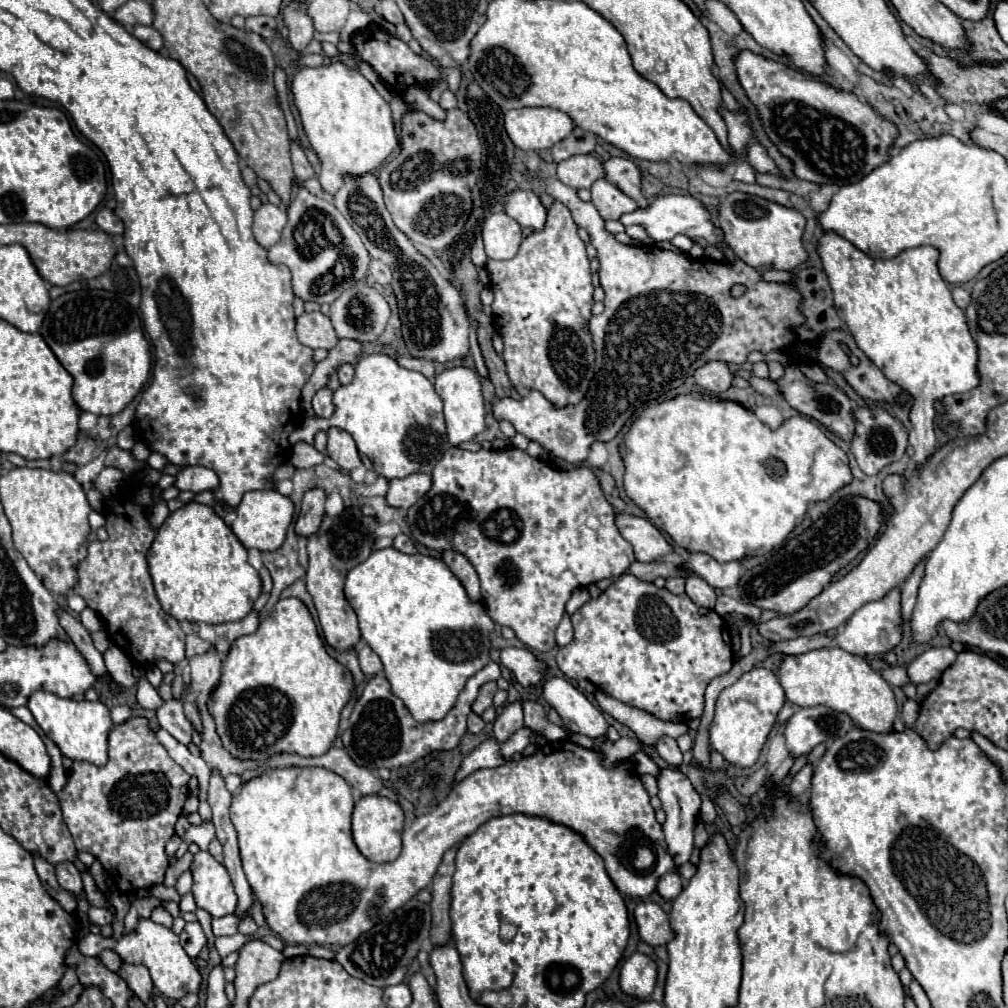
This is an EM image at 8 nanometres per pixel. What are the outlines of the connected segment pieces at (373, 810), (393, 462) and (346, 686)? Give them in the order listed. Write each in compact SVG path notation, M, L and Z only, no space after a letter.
M364 795L356 805L352 813L352 837L360 853L376 863L394 861L400 855L400 837L402 837L402 825L404 825L404 813L398 803L390 801L382 795Z
M384 353L362 357L354 365L354 371L352 383L340 385L334 391L334 415L330 419L306 419L292 433L292 443L304 441L312 445L318 429L328 431L330 427L340 427L354 437L358 451L372 461L378 475L396 479L416 471L432 473L442 453L452 447L446 437L442 399L434 391L432 381L422 373L400 367L396 359Z
M286 597L276 603L274 611L260 621L260 627L252 635L238 637L232 643L228 657L222 661L222 677L208 701L208 709L224 747L238 759L266 761L270 755L284 751L308 757L324 755L332 747L338 733L340 711L350 701L352 691L352 673L328 655L306 605L302 605L298 597Z

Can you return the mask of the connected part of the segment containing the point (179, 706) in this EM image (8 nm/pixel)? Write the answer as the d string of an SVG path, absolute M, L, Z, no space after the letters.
M172 699L166 701L158 711L158 723L162 729L166 729L178 743L182 745L190 745L192 743L192 725L184 715L184 701L180 699Z

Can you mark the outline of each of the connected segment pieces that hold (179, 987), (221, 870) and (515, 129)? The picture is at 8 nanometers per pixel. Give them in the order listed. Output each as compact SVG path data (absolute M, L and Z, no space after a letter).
M142 919L136 929L122 937L116 943L116 953L122 957L124 963L132 963L132 965L146 965L150 969L154 987L168 999L182 999L186 993L198 993L200 985L202 985L202 975L196 969L196 965L192 963L192 959L186 955L186 951L182 949L178 935L172 933L172 929L154 923L152 919Z
M198 851L194 855L190 871L194 875L192 893L198 907L206 909L212 917L224 917L236 911L238 897L222 863L210 857L208 851Z
M522 107L504 113L504 127L516 147L524 151L542 151L566 139L574 123L558 109Z

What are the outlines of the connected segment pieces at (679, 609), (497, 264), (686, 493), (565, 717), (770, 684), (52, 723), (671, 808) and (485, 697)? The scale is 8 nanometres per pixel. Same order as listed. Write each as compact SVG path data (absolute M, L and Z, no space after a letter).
M624 573L600 597L590 599L572 615L574 639L560 647L556 663L570 679L592 681L610 697L642 709L662 721L690 723L704 709L704 689L710 679L732 669L732 641L724 619L712 611L698 607L688 595L674 595L668 589L658 589L654 583L638 581L632 573Z
M554 201L542 231L524 237L520 251L508 261L488 261L494 293L492 317L504 341L502 359L516 391L542 391L556 407L578 403L594 377L594 349L588 333L592 301L590 261L570 209Z
M688 393L688 395L678 395L674 399L666 399L662 403L654 403L650 407L646 407L630 425L626 437L624 437L624 445L622 445L622 461L626 467L624 473L624 491L626 495L648 515L648 519L660 527L662 531L666 531L676 545L688 549L688 551L702 551L712 555L718 563L726 563L726 561L742 561L744 557L750 555L766 555L768 551L772 551L774 547L781 546L786 537L790 535L790 531L802 523L804 513L806 513L806 503L808 501L824 501L828 499L834 491L838 491L840 487L844 487L846 483L850 483L852 473L848 467L848 457L846 453L836 447L824 433L822 429L810 421L804 419L802 415L790 417L788 421L784 421L776 431L768 429L762 421L756 419L756 415L742 407L740 403L734 401L720 401L712 395L706 393Z
M550 677L544 683L544 699L558 711L564 725L572 733L584 733L590 739L608 737L608 721L604 715L566 679Z
M754 667L744 673L734 685L726 687L716 701L716 715L710 725L712 749L720 751L728 763L738 767L752 767L758 761L760 749L776 723L776 715L786 701L778 677L766 667Z
M36 691L28 699L28 709L44 733L58 745L62 755L74 761L90 761L94 765L104 765L108 761L108 733L114 723L110 719L110 709L102 701L76 701L54 693Z
M674 767L658 769L656 779L658 779L658 797L660 797L662 809L666 813L666 823L664 823L666 843L668 843L668 851L678 867L688 861L692 847L694 847L694 823L696 823L696 813L700 811L700 795L694 791L688 777Z
M494 681L482 685L482 689L480 689L480 693L478 693L478 697L476 697L474 705L472 705L472 711L474 711L476 715L482 715L482 713L492 705L492 697L494 697L496 691L498 691L498 687L496 687Z

